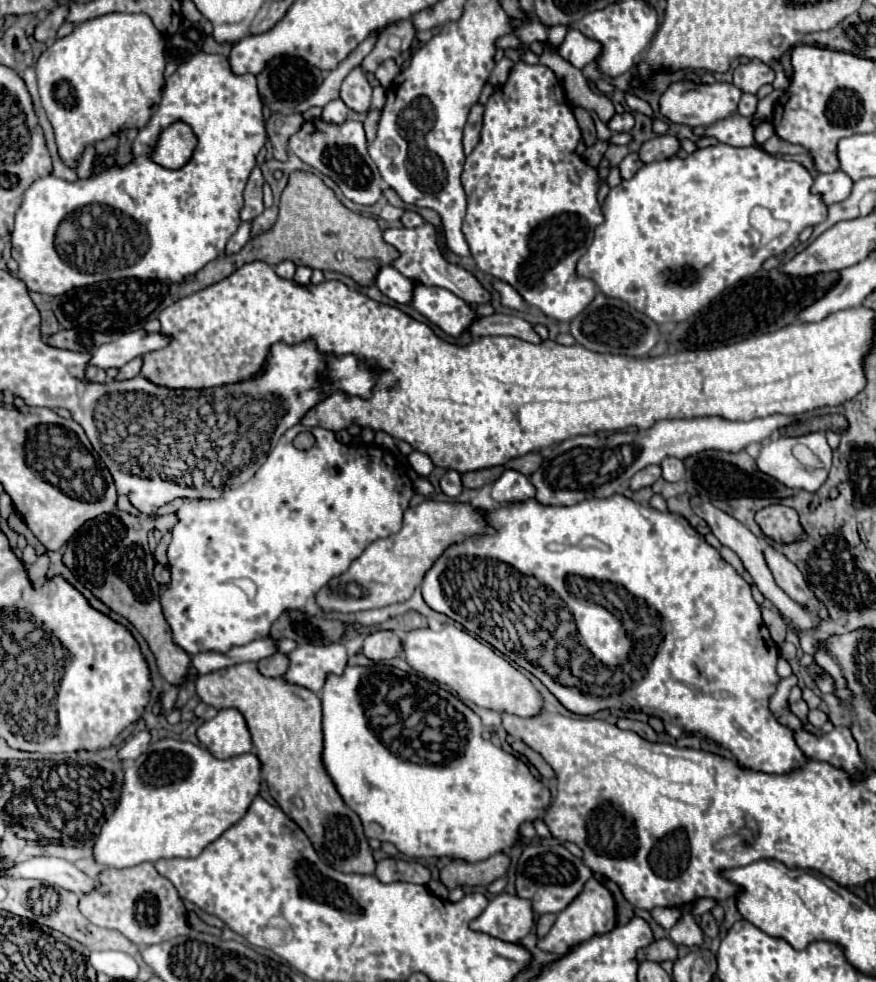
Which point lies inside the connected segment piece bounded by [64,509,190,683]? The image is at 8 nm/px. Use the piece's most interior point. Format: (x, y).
(111, 552)

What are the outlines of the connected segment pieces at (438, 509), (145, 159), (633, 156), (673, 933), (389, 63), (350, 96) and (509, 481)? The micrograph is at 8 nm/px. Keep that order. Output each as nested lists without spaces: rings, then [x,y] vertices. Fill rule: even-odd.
[[[424,501],[418,507],[406,509],[402,529],[386,539],[374,541],[346,573],[322,587],[316,597],[318,605],[326,611],[356,613],[408,601],[414,589],[422,585],[422,577],[430,571],[430,565],[434,565],[434,561],[450,545],[466,541],[466,537],[478,537],[478,533],[486,533],[486,525],[482,525],[482,513],[474,513],[474,509],[478,507],[470,503],[438,501]]]
[[[196,53],[190,61],[182,63],[174,75],[170,75],[166,79],[166,87],[164,87],[164,95],[162,95],[162,103],[158,107],[158,111],[152,115],[150,123],[138,131],[138,137],[132,145],[132,151],[134,151],[134,161],[132,165],[124,167],[124,169],[106,169],[102,171],[100,175],[94,175],[92,179],[86,179],[86,181],[76,181],[76,183],[68,183],[64,179],[58,179],[54,175],[48,175],[48,177],[42,177],[38,181],[34,181],[30,185],[30,189],[24,193],[22,197],[22,205],[20,209],[16,211],[16,225],[14,225],[14,231],[12,231],[12,257],[16,259],[18,263],[18,277],[26,283],[26,287],[34,293],[42,293],[42,295],[48,295],[48,297],[58,297],[66,291],[72,291],[76,287],[86,287],[86,285],[94,285],[94,283],[100,283],[100,281],[106,281],[106,279],[124,279],[124,277],[138,277],[138,279],[168,279],[168,281],[174,281],[174,283],[180,283],[184,281],[186,277],[190,275],[196,275],[206,263],[214,261],[216,257],[220,257],[224,253],[224,247],[228,243],[228,239],[236,233],[238,225],[240,225],[240,209],[242,209],[242,191],[244,191],[244,185],[252,173],[252,169],[256,167],[256,155],[258,151],[264,147],[266,143],[266,125],[264,125],[264,113],[262,113],[262,99],[258,95],[258,89],[256,89],[256,77],[246,73],[246,75],[234,75],[232,69],[230,69],[230,63],[224,55],[216,55],[216,53]],[[174,121],[186,121],[196,137],[198,137],[198,147],[192,155],[192,159],[178,171],[168,171],[156,163],[150,161],[150,153],[152,153],[152,147],[158,139],[158,133],[168,127],[170,123]]]
[[[628,153],[628,155],[624,157],[624,161],[618,165],[622,179],[630,179],[630,177],[634,177],[634,173],[638,173],[638,169],[640,169],[642,165],[644,165],[644,163],[640,161],[638,153]]]
[[[682,907],[682,919],[674,925],[674,929],[670,929],[670,939],[676,945],[686,945],[686,947],[702,945],[702,931],[696,919],[684,907]]]
[[[386,59],[386,61],[376,69],[376,79],[380,81],[380,85],[382,85],[384,89],[388,89],[390,83],[392,83],[392,79],[394,79],[398,73],[400,73],[400,67],[394,63],[394,59]]]
[[[360,67],[352,69],[342,81],[340,99],[356,113],[368,113],[372,109],[372,87]]]
[[[504,471],[492,485],[492,499],[496,503],[522,503],[534,497],[534,487],[526,475],[518,471]]]

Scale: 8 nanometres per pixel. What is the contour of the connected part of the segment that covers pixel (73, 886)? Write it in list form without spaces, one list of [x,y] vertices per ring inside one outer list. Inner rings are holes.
[[[30,857],[18,861],[18,865],[4,875],[8,877],[24,877],[24,879],[40,879],[50,885],[58,885],[76,895],[90,893],[90,889],[98,889],[98,879],[88,877],[84,871],[74,867],[72,863],[56,857]]]

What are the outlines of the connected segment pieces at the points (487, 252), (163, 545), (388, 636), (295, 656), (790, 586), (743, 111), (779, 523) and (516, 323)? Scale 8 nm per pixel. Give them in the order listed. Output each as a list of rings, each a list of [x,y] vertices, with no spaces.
[[[518,61],[510,69],[506,83],[496,87],[484,105],[480,143],[466,157],[462,173],[468,201],[462,233],[478,269],[506,281],[528,305],[556,321],[572,321],[596,295],[594,281],[586,281],[586,277],[574,273],[578,257],[586,253],[594,239],[594,229],[602,223],[602,209],[596,201],[602,179],[596,169],[578,157],[576,145],[580,139],[572,105],[556,75],[544,65]]]
[[[164,533],[164,535],[162,535],[162,541],[158,543],[156,553],[154,553],[156,561],[162,563],[162,565],[168,565],[168,557],[166,557],[166,549],[168,549],[168,545],[170,545],[170,533]]]
[[[378,631],[364,639],[364,655],[372,661],[402,657],[402,635],[394,631]]]
[[[298,645],[296,651],[288,655],[290,669],[284,679],[302,685],[314,693],[322,691],[326,677],[330,673],[342,675],[348,665],[348,653],[344,645]]]
[[[766,547],[764,557],[776,579],[776,585],[780,589],[784,589],[784,593],[790,599],[794,599],[798,605],[802,605],[810,615],[816,615],[820,621],[826,621],[826,617],[828,617],[826,609],[822,609],[822,605],[818,605],[818,601],[814,601],[814,593],[810,593],[810,589],[806,589],[806,581],[802,581],[802,573],[798,573],[798,567],[792,561],[788,561],[786,555],[774,547]]]
[[[744,93],[742,99],[740,99],[740,103],[738,103],[738,113],[740,113],[742,117],[750,117],[750,115],[754,113],[754,109],[756,109],[756,103],[758,103],[756,95]]]
[[[780,503],[768,505],[760,511],[756,511],[754,521],[762,529],[762,533],[772,541],[798,541],[798,537],[802,537],[802,523],[798,521],[798,513],[786,505],[780,505]]]
[[[496,313],[492,317],[480,317],[480,321],[476,321],[472,325],[472,333],[474,333],[474,337],[510,335],[510,337],[518,337],[522,341],[530,341],[536,345],[542,343],[542,337],[534,331],[532,323],[528,323],[526,319],[502,315],[502,313]]]

